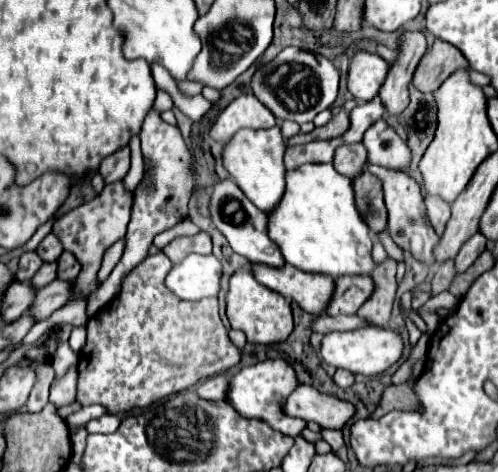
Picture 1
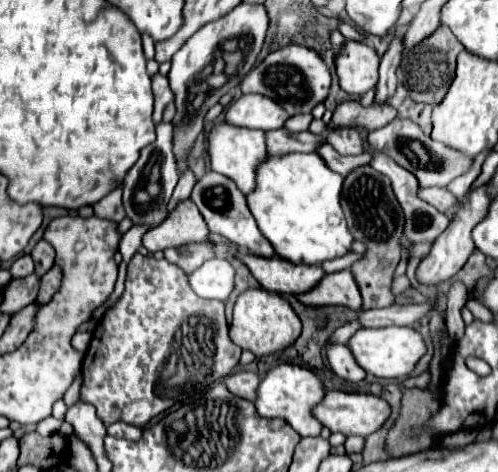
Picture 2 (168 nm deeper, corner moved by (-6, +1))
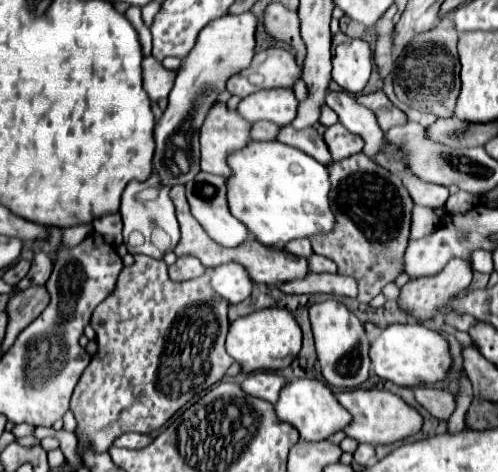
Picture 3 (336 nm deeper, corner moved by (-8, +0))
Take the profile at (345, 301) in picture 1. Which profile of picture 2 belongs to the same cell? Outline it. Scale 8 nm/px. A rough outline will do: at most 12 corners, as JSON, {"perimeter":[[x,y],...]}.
{"perimeter":[[350,270],[326,274],[314,290],[296,296],[302,304],[362,304]]}

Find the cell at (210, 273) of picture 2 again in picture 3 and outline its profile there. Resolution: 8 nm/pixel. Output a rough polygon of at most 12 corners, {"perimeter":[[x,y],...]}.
{"perimeter":[[226,263],[210,271],[212,289],[230,303],[252,291],[246,269]]}

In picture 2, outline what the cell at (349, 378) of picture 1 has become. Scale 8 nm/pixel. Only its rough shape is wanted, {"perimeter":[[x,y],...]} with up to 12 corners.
{"perimeter":[[326,340],[332,372],[348,382],[360,382],[366,370],[358,366],[348,344]]}

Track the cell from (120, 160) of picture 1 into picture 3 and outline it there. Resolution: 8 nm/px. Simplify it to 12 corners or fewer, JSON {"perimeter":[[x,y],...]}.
{"perimeter":[[118,213],[94,219],[98,231],[108,243],[122,243],[122,221]]}

